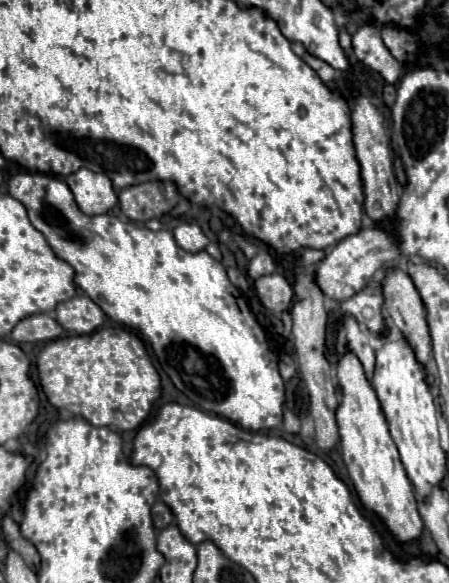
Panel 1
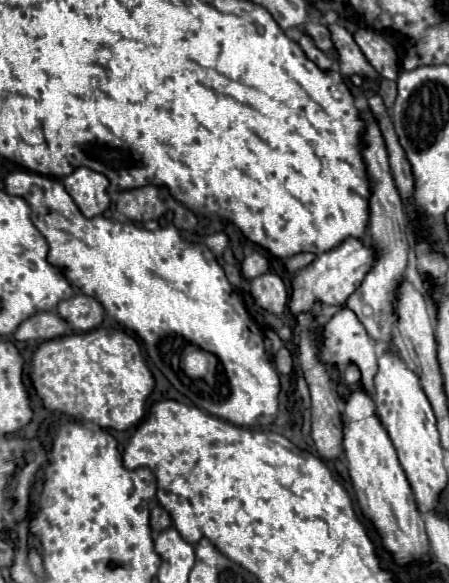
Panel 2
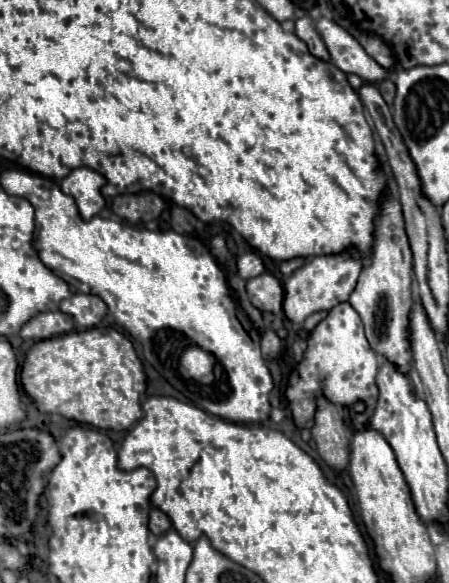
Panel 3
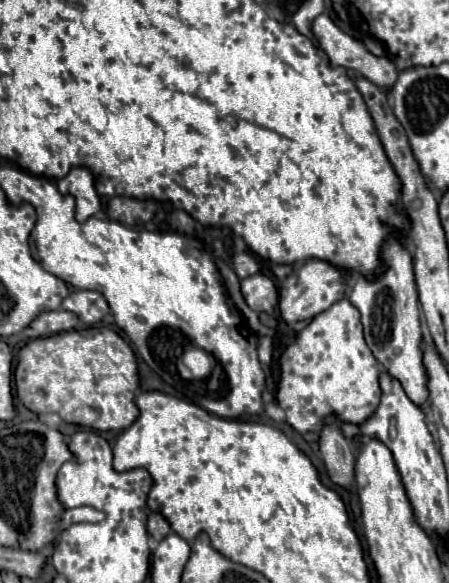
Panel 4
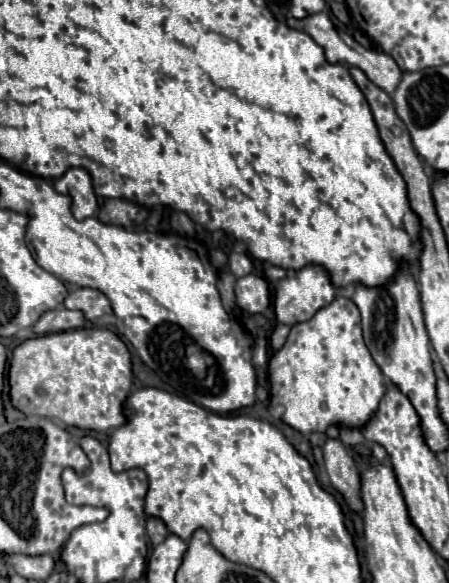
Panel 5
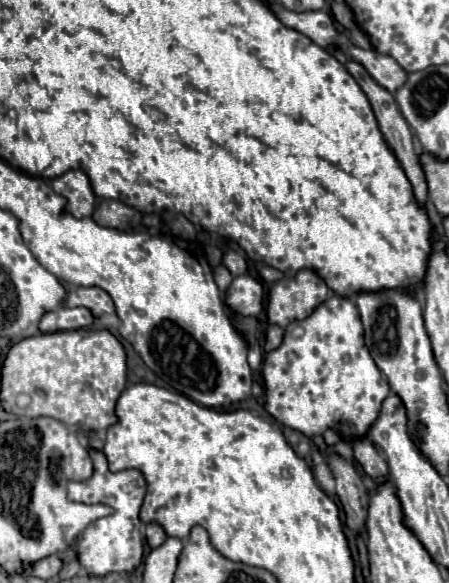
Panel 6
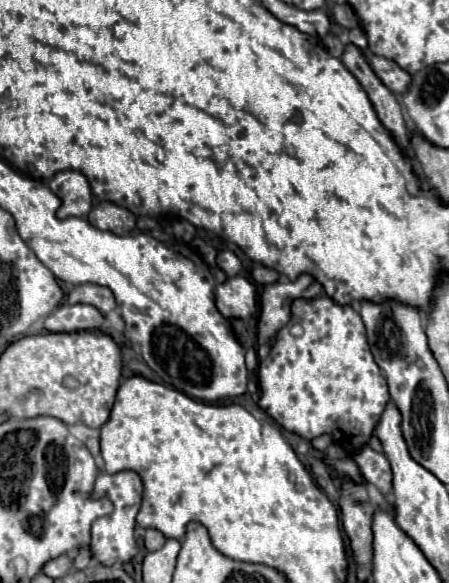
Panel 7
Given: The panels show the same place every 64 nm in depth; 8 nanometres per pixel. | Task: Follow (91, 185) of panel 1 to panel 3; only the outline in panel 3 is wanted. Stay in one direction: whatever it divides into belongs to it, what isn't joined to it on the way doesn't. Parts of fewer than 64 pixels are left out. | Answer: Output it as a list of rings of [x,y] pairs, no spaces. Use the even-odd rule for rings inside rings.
[[[82,166],[74,168],[62,182],[60,188],[64,194],[72,196],[76,200],[78,212],[84,220],[90,220],[104,208],[104,198],[100,194],[100,188],[104,186],[104,176]]]

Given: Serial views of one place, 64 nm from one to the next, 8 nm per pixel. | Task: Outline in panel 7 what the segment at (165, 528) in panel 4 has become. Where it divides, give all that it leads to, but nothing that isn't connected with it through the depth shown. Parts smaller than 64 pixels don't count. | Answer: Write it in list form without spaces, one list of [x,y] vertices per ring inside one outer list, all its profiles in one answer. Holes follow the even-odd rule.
[[[148,528],[148,530],[144,532],[144,546],[146,546],[146,550],[148,550],[148,552],[162,548],[162,544],[164,544],[164,542],[166,542],[166,538],[164,538],[158,530]]]

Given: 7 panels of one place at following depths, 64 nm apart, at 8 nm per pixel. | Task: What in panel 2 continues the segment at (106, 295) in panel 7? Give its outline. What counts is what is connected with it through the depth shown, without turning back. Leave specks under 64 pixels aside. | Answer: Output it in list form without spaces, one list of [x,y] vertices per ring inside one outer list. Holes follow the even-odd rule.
[[[76,294],[68,300],[62,300],[58,304],[58,314],[80,332],[88,332],[96,328],[104,320],[104,308],[102,304],[86,294]]]

